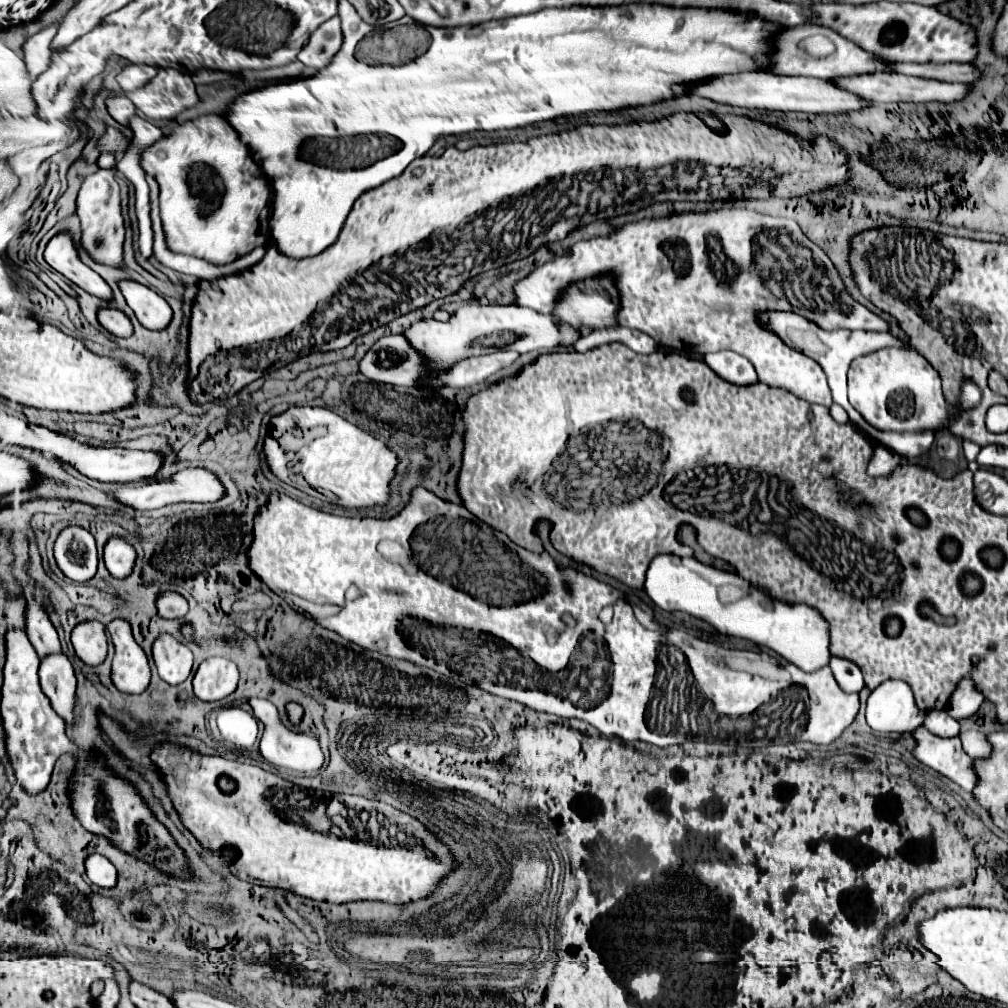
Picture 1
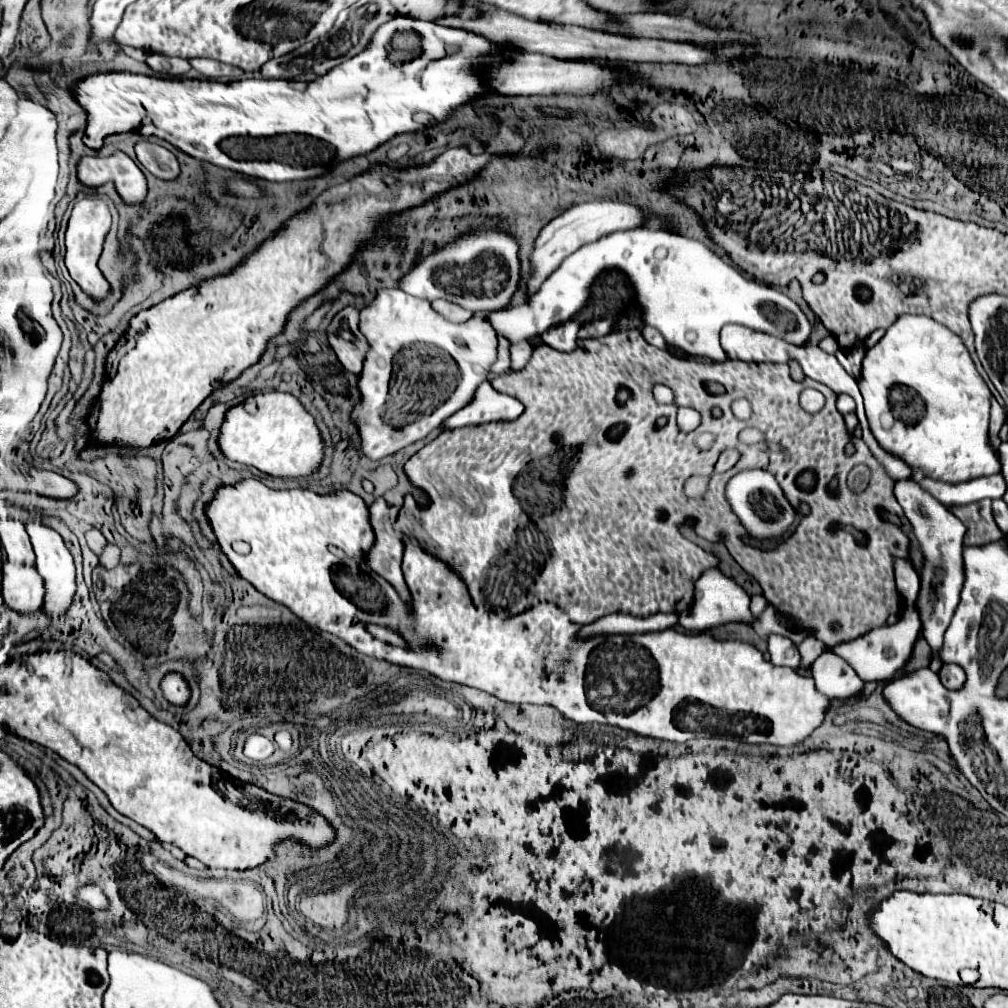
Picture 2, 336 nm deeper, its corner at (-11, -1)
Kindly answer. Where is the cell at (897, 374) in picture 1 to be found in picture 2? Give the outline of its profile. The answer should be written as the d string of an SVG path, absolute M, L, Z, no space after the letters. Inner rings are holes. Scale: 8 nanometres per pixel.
M917 314L899 316L887 334L867 350L859 388L865 400L869 428L879 446L901 458L907 466L921 468L927 478L959 484L1001 472L999 458L993 446L989 446L987 436L993 394L977 372L963 340L933 318Z

